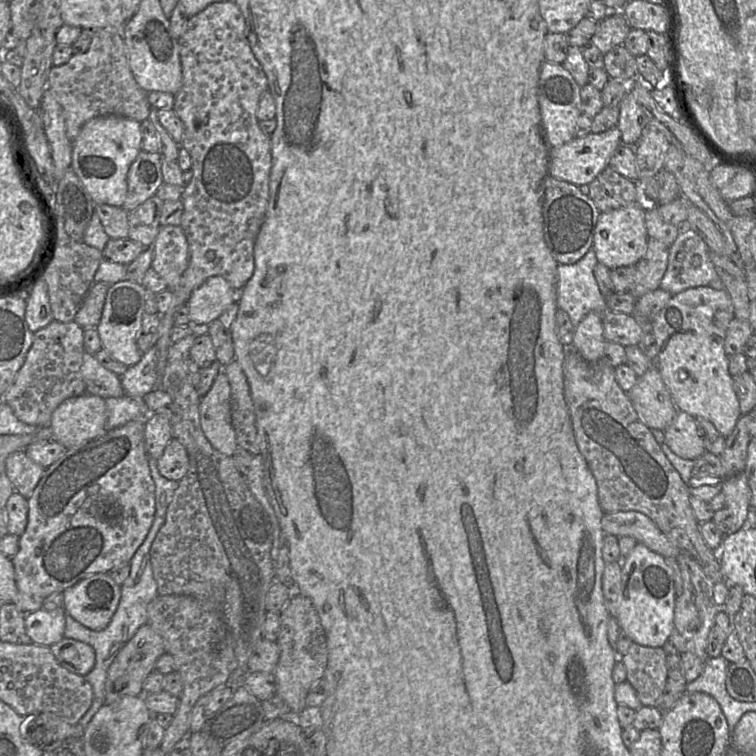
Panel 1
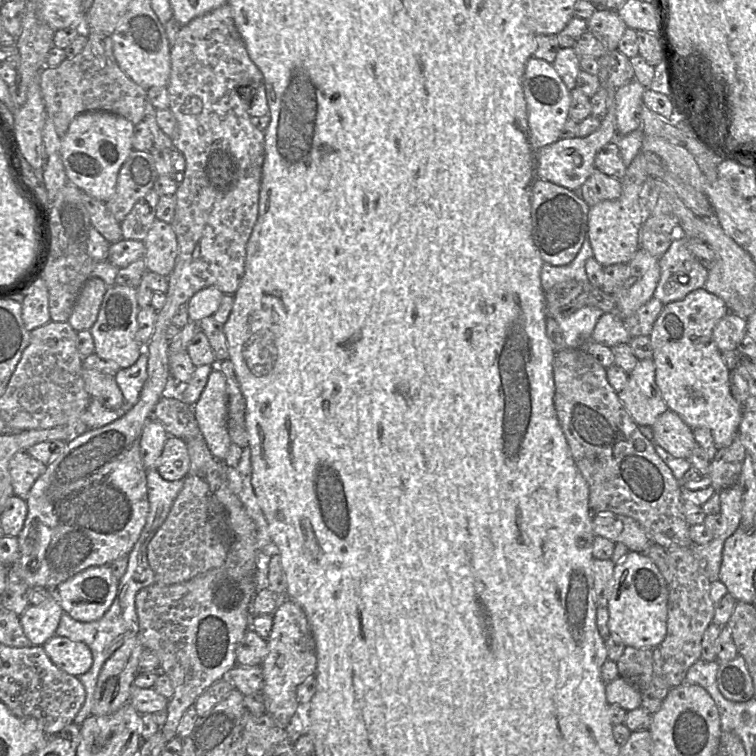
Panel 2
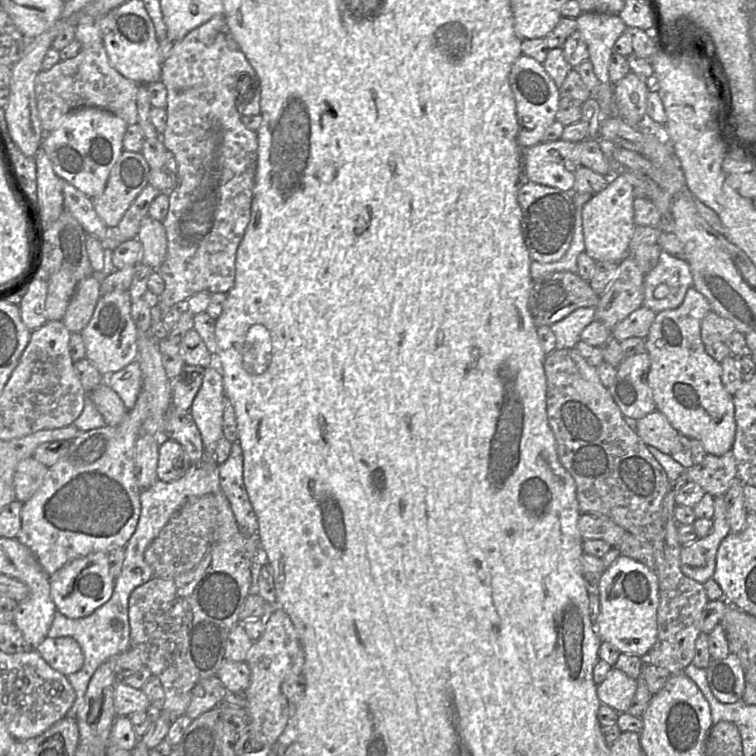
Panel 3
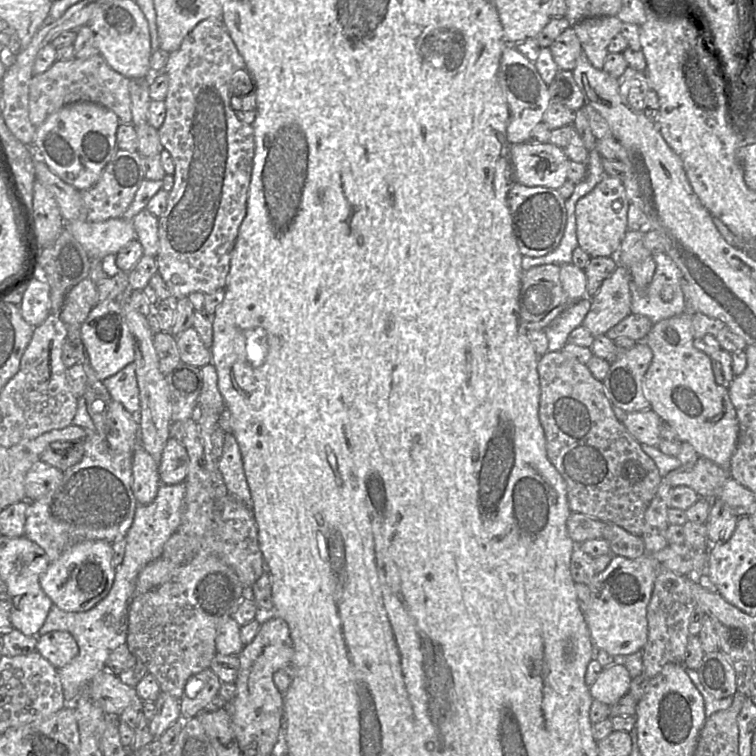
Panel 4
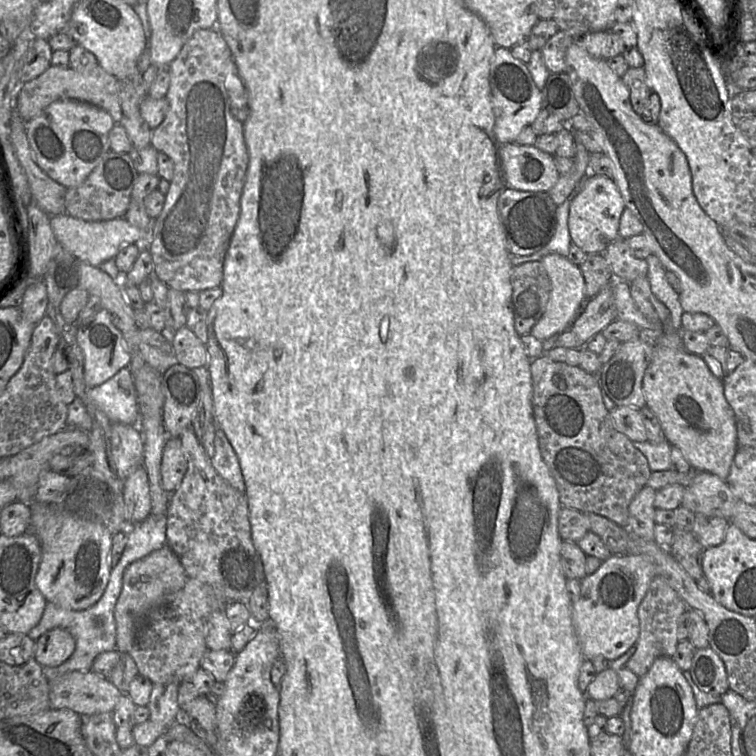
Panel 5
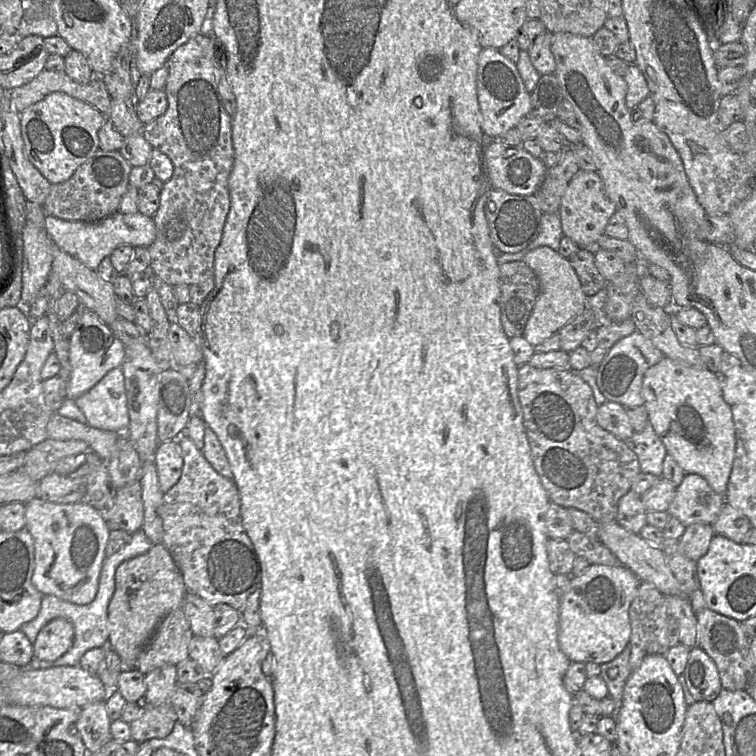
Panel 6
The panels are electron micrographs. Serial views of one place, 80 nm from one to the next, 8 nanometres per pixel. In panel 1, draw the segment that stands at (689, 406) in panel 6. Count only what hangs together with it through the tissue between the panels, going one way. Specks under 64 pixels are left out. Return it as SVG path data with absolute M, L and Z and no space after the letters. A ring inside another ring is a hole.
M707 285L689 288L674 295L649 327L659 346L654 363L678 410L695 418L707 419L725 438L732 433L742 415L724 349L726 332L734 317L734 305L726 289L718 290Z

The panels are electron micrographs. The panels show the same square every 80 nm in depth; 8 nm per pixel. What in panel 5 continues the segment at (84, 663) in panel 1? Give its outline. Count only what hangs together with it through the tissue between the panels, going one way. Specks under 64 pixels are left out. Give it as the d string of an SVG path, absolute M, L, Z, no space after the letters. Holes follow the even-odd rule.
M53 628L36 640L35 660L42 667L58 667L75 651L75 639L64 628Z

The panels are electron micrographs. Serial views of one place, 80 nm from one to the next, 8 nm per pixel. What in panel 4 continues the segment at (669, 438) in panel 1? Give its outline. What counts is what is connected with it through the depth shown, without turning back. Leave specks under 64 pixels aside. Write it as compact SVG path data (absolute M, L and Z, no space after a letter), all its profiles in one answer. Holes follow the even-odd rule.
M648 409L627 413L622 423L640 444L658 448L664 422L656 412Z

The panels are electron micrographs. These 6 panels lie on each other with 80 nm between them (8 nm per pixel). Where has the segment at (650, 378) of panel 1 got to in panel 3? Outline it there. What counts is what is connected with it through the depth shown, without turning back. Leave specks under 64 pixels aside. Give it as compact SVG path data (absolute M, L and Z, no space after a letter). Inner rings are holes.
M649 353L625 357L617 367L613 383L607 387L626 418L638 420L657 410L647 382Z

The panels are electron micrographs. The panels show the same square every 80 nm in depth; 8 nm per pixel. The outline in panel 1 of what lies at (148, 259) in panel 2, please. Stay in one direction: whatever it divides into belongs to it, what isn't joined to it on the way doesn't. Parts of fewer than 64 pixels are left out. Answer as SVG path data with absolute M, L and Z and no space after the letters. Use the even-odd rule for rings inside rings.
M163 225L150 247L154 258L151 267L166 281L167 290L178 286L189 264L189 246L180 226Z

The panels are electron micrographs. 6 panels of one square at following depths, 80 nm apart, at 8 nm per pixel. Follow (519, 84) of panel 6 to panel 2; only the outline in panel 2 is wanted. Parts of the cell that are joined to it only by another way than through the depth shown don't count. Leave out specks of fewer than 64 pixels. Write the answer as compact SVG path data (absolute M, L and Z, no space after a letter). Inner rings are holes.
M531 57L526 63L522 90L527 113L528 137L532 148L538 150L557 142L569 119L571 91L552 64L535 57Z

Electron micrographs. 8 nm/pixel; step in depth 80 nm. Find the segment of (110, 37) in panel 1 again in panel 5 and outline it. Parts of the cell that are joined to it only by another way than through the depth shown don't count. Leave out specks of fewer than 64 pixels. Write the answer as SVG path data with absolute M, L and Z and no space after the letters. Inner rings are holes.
M99 65L83 73L70 67L49 66L38 77L20 85L15 111L24 121L28 121L38 116L47 106L57 100L78 100L93 104L109 113L116 124L119 124L123 118L119 99L119 80Z

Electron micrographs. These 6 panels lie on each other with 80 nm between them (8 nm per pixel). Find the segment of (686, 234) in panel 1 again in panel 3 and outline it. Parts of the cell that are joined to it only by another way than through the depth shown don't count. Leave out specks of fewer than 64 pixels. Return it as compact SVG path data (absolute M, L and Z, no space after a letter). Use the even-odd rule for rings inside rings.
M662 251L656 266L645 275L642 306L656 314L676 309L684 301L690 287L693 287L693 277L688 262ZM660 284L667 284L673 289L673 293L666 298L657 299L654 292Z

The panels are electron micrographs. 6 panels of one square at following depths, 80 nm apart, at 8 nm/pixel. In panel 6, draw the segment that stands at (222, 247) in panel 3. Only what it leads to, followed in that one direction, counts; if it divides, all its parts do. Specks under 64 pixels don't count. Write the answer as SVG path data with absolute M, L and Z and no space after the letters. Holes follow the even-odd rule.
M199 33L190 38L186 43L174 51L168 59L167 64L169 66L169 76L164 89L168 101L167 110L163 115L159 116L154 121L144 124L142 132L145 140L153 147L153 149L164 153L171 160L174 166L172 177L164 183L164 186L160 191L160 205L153 217L156 226L156 239L148 247L148 252L150 254L150 267L155 275L171 286L176 286L179 284L190 286L192 284L205 281L206 279L214 278L215 251L221 242L223 228L230 209L228 180L234 164L234 148L232 143L231 126L232 117L224 108L223 99L218 88L217 71L215 67L219 67L218 46L210 33Z

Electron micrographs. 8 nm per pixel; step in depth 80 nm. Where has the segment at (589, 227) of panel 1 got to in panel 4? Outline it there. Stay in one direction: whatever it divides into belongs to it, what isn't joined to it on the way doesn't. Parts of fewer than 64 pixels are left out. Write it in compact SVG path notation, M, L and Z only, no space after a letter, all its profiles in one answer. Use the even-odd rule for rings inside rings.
M513 184L507 194L507 204L512 219L513 236L522 256L540 257L558 247L567 221L565 203L566 199L562 198L557 189Z

